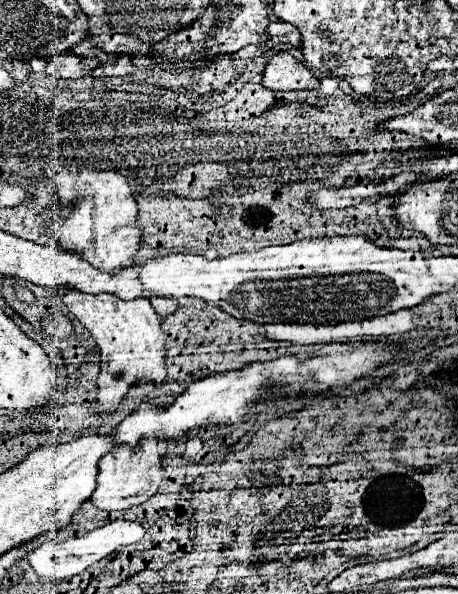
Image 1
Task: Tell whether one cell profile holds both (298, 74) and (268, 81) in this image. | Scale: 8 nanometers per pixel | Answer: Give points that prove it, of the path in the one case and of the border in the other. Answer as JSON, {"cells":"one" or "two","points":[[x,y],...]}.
{"cells":"one","points":[[275,76]]}

